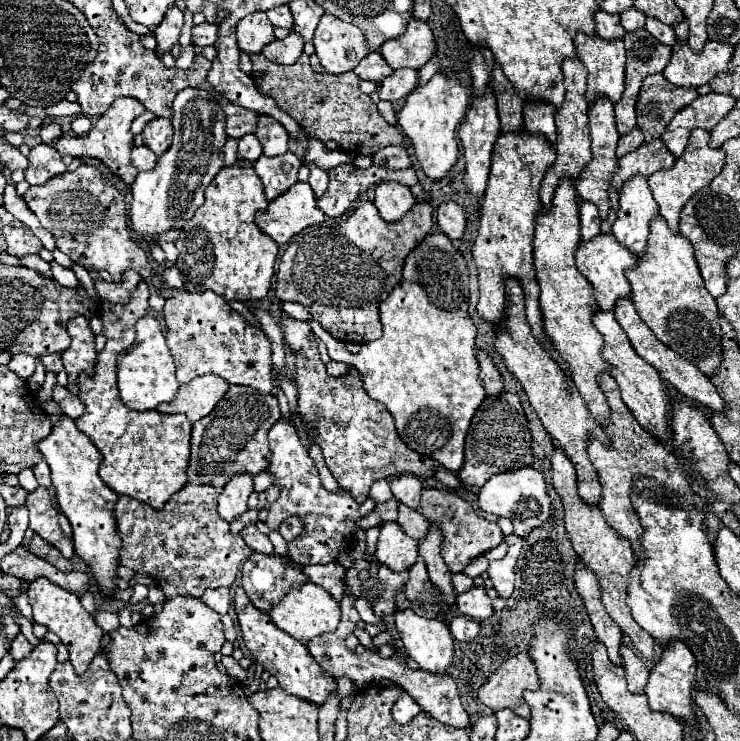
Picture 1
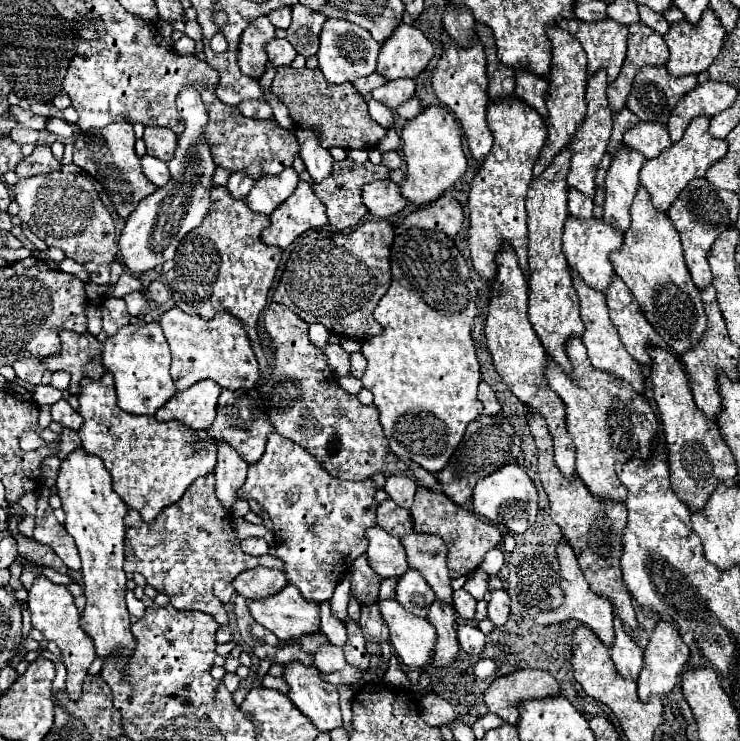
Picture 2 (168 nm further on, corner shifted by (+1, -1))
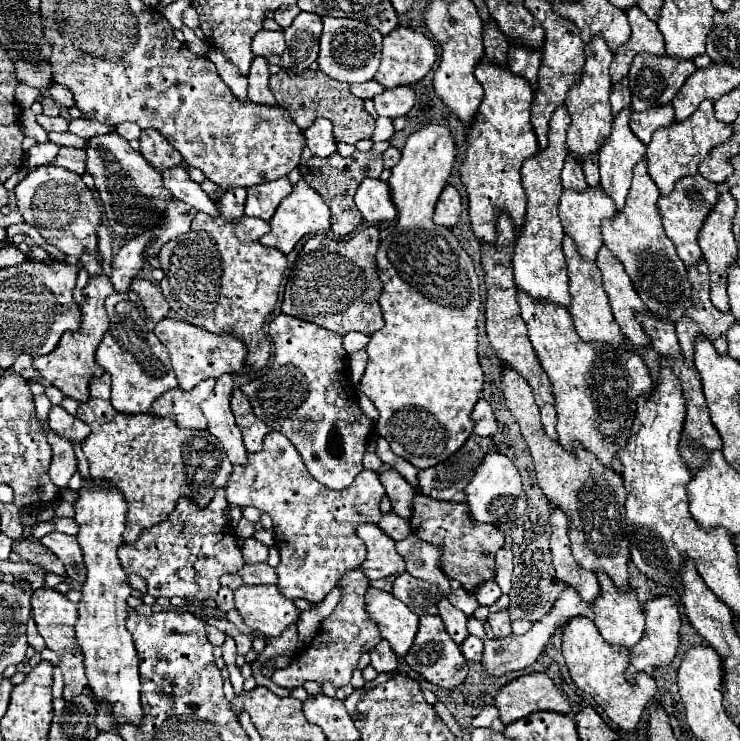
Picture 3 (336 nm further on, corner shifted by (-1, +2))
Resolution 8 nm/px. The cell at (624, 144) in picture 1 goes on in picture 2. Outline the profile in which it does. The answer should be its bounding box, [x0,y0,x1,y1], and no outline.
[607,107,639,157]

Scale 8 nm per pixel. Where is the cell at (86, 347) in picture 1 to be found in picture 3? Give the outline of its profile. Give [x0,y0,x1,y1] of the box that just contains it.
[33,286,113,402]

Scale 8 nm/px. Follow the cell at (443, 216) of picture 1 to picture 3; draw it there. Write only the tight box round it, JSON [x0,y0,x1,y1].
[433,186,461,226]

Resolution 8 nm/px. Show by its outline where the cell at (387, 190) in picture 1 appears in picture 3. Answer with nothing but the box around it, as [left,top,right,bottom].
[355,178,397,224]

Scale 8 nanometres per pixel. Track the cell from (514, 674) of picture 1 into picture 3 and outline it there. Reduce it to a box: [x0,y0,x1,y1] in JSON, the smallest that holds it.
[495,674,571,724]

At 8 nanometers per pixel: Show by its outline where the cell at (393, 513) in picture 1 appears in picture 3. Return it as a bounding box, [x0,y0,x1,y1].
[377,512,411,542]

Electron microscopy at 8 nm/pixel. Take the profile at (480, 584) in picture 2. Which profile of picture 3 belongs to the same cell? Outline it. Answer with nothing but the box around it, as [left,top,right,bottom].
[475,582,501,606]

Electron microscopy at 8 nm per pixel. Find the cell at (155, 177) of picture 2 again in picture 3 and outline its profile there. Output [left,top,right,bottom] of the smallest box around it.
[161,166,217,216]

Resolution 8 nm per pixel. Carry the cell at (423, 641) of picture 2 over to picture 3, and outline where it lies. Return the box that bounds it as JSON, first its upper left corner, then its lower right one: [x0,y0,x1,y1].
[365,588,419,656]

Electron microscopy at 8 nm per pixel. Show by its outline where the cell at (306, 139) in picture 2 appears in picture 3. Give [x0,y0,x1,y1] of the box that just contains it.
[303,118,337,158]

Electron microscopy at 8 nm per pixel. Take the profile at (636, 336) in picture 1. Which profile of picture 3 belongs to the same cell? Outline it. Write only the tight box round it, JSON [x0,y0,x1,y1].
[595,246,649,348]

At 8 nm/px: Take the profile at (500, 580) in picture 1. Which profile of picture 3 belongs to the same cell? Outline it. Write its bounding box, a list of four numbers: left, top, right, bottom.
[487,610,511,638]

